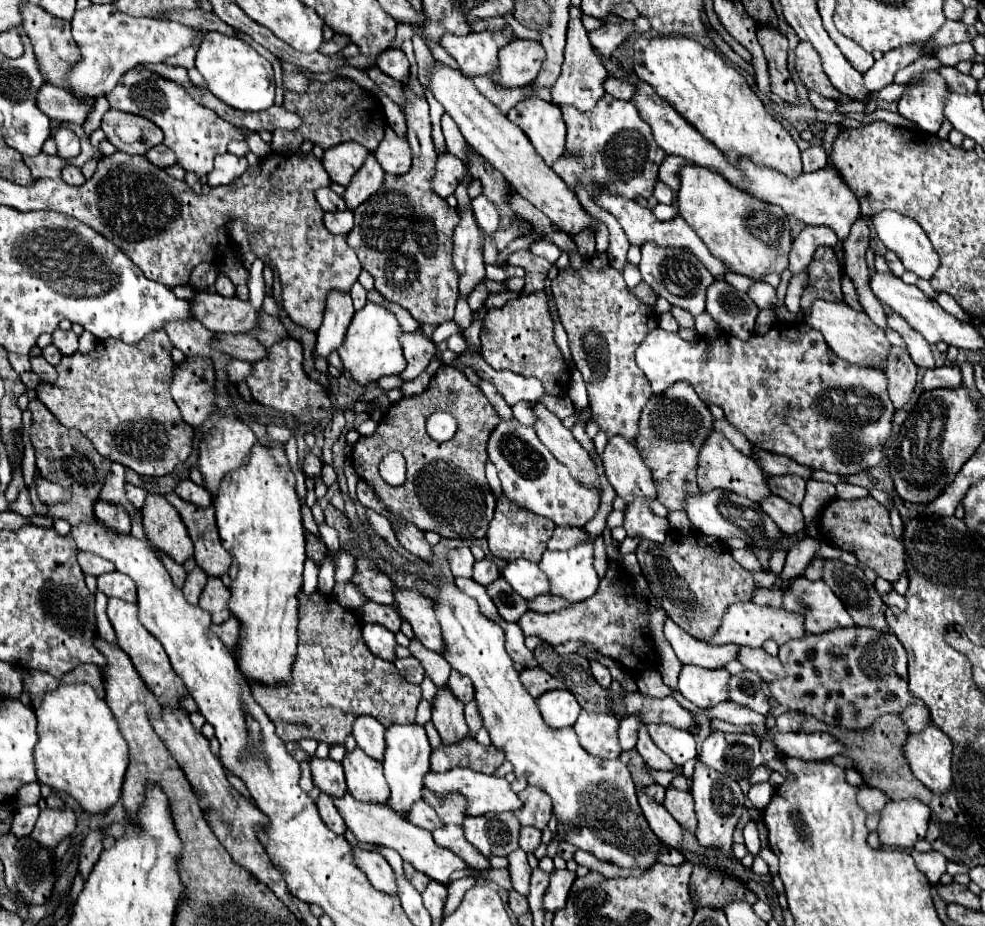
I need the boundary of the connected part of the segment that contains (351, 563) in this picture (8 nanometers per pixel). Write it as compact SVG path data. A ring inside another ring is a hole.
M327 549L327 555L333 555L335 557L335 579L341 583L341 581L349 581L357 569L355 569L355 557L351 557L349 553L345 551L339 551L339 553L331 553Z

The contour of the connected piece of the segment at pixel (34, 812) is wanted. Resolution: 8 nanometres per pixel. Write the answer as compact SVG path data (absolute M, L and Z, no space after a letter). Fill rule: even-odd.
M25 805L25 807L17 809L17 813L13 815L11 831L15 831L15 835L29 835L35 827L37 817L39 817L39 807L37 805Z

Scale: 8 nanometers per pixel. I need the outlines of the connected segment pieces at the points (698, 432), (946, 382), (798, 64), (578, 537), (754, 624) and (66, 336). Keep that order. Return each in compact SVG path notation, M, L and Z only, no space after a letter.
M675 383L675 387L669 387L663 395L649 399L641 413L637 449L643 463L653 473L657 501L663 503L669 511L683 509L683 491L699 489L695 481L697 455L703 439L707 437L707 431L711 431L711 423L713 417L691 383Z
M945 365L933 371L925 371L921 385L923 389L939 389L939 387L957 389L961 385L961 371L957 365Z
M799 43L795 49L795 69L799 71L803 83L807 85L807 89L827 97L827 99L839 99L839 91L835 91L835 87L831 87L831 81L827 79L827 75L821 71L821 59L815 53L815 49L809 43Z
M555 527L553 537L547 543L549 551L567 551L571 545L581 543L583 539L587 539L589 535L583 529L575 529L575 527Z
M739 601L739 603L733 603L725 611L717 633L711 639L707 639L707 643L709 645L735 643L735 645L761 647L767 639L773 639L779 645L783 645L783 643L787 643L791 639L799 639L803 635L805 635L805 631L803 631L803 617L801 615L795 615L795 613L789 613L789 611L783 611L783 609L761 607L761 605L755 605L755 603L743 603L743 601Z
M57 329L57 331L53 331L53 345L57 345L63 355L73 355L73 353L77 353L79 343L77 343L77 335L73 331Z

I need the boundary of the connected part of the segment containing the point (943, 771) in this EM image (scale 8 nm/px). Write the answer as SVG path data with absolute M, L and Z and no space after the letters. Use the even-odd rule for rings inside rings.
M935 725L919 735L909 735L905 755L913 775L933 793L945 795L953 787L951 741Z

